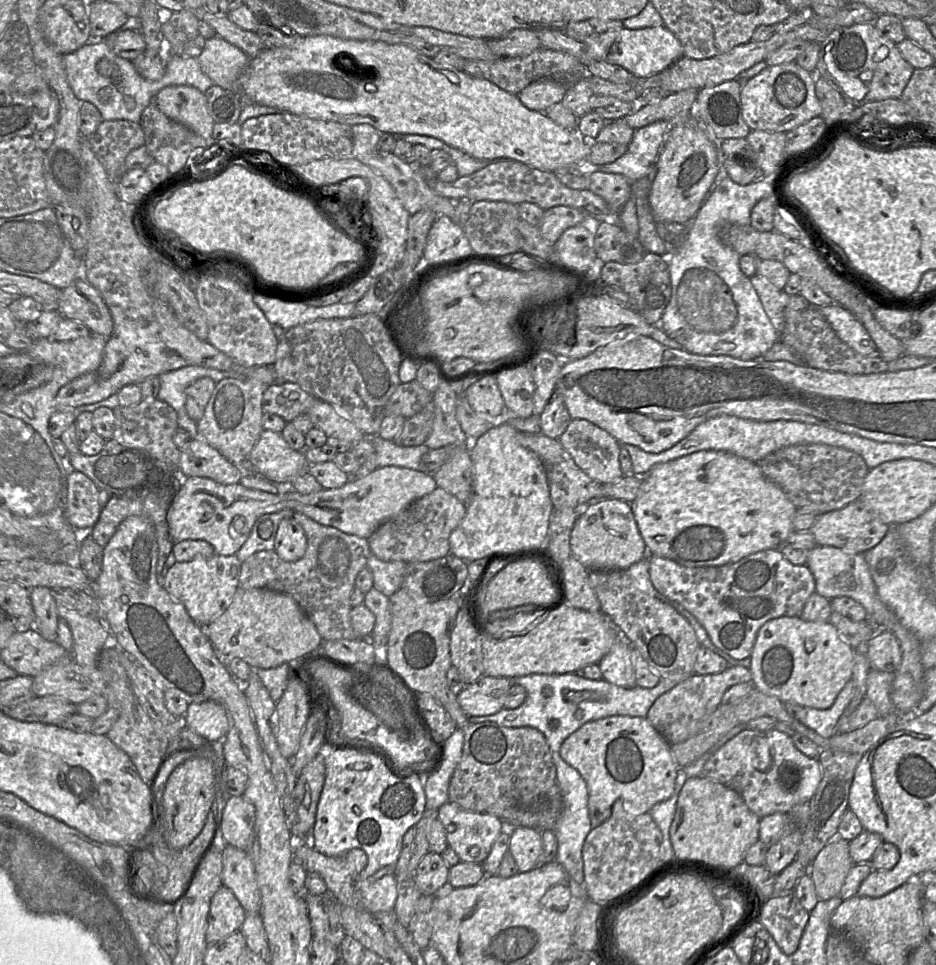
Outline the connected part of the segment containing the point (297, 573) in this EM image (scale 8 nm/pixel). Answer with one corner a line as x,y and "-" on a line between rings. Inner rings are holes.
294,512
293,518
302,526
307,536
305,555
298,561
288,562
282,560
275,550
257,552
241,563
239,588
264,588
290,595
315,624
323,641
362,639
371,642
370,635
362,638
356,635
350,620
350,611
352,610
350,595
355,588
356,576
366,567
367,560
371,555
368,539
322,525
301,512

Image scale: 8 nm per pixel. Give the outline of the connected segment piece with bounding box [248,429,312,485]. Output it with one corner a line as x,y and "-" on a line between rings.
264,429
248,455
256,471
272,482
292,483
300,475
309,472
309,463
303,451
292,449
281,433

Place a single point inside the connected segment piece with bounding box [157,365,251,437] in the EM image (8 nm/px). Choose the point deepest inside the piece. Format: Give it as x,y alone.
173,384

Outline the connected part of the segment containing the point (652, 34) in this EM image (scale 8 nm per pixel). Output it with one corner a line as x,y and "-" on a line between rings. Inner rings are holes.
665,26
647,27
641,29
611,29
605,33
593,34
587,37
585,45
586,56
596,61
606,61
619,65
634,77
648,77
658,74
683,56
679,40

